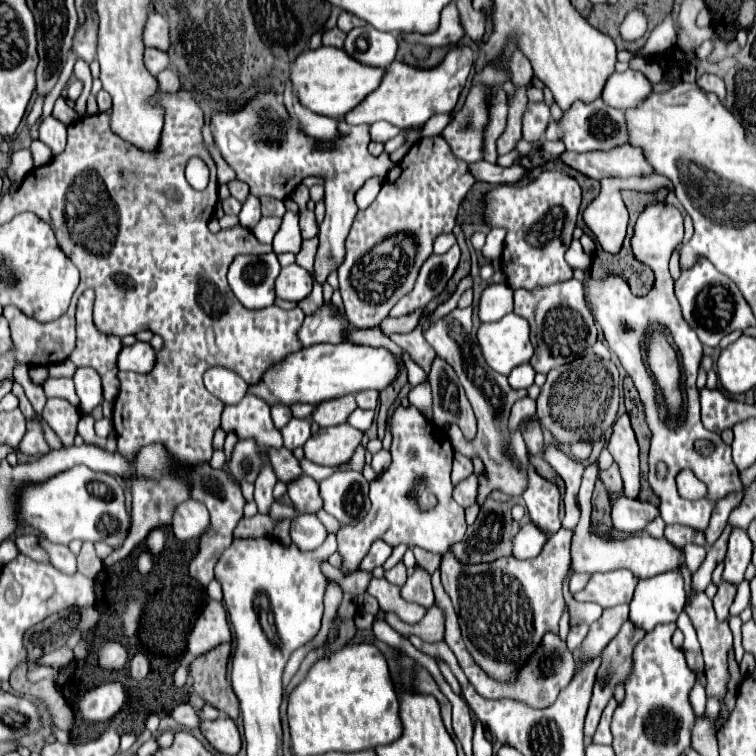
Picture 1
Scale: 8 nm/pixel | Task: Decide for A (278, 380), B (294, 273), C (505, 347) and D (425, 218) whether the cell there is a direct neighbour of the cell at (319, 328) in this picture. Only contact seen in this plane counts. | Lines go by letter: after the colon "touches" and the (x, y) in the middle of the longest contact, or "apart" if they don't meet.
A: touches (325, 342)
B: apart
C: apart
D: touches (347, 319)

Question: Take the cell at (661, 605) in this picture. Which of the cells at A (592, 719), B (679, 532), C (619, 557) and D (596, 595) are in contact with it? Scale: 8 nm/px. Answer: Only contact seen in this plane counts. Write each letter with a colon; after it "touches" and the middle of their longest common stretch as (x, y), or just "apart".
A: touches (637, 626)
B: apart
C: touches (659, 573)
D: touches (634, 591)

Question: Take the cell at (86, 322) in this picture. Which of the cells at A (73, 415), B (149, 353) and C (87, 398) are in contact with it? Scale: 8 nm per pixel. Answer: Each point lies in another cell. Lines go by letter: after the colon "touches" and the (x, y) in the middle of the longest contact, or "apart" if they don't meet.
A: apart
B: touches (116, 359)
C: touches (98, 374)

